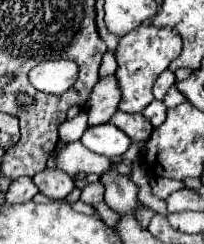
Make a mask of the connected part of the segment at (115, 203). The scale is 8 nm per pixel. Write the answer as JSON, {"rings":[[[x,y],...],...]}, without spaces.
{"rings":[[[109,168],[99,178],[105,186],[105,202],[111,210],[115,210],[119,214],[137,212],[135,210],[137,208],[137,186],[131,182],[129,176],[117,174],[117,172],[113,172],[113,168]]]}

